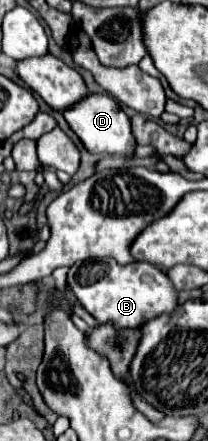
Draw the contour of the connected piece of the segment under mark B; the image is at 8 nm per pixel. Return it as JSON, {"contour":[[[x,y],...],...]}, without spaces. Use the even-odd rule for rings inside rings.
{"contour":[[[113,259],[81,261],[69,269],[67,283],[79,303],[99,321],[111,323],[117,329],[139,329],[143,323],[171,313],[177,307],[177,289],[171,279],[151,263],[139,261],[119,267]]]}

